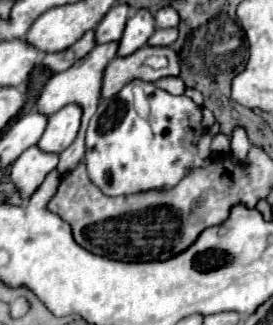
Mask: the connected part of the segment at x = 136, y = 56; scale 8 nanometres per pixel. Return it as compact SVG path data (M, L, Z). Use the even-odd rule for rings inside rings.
M144 45L136 53L132 53L128 57L116 57L108 63L108 67L104 69L104 77L102 77L100 97L102 99L114 97L126 83L130 83L134 79L158 81L160 77L168 77L168 75L180 77L180 65L174 57L174 51L170 47ZM152 55L164 55L168 59L168 65L162 69L154 69L154 67L146 65L146 59Z

